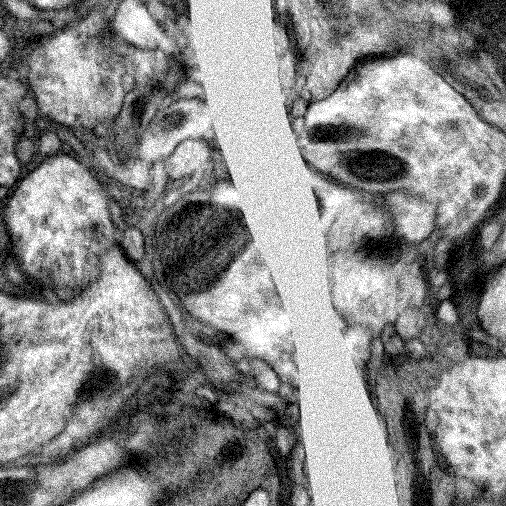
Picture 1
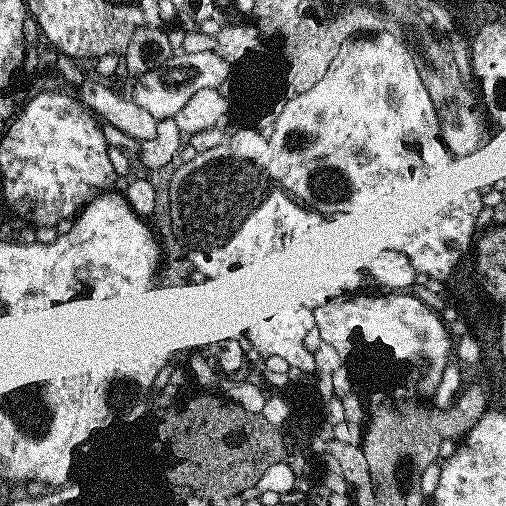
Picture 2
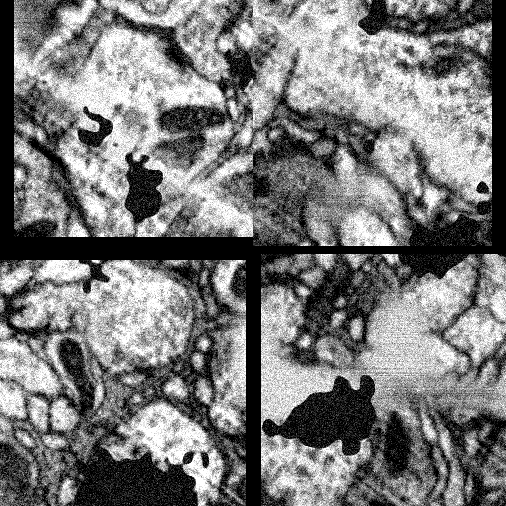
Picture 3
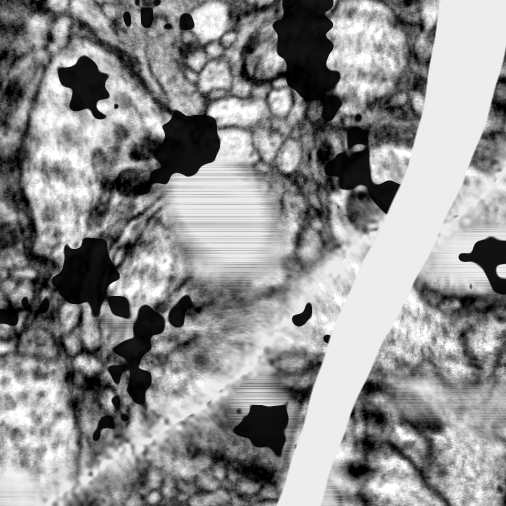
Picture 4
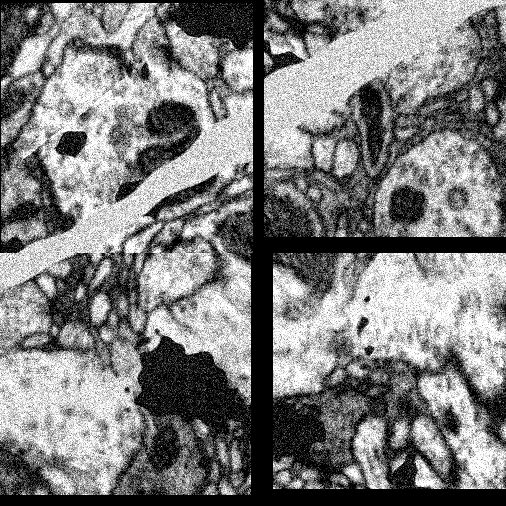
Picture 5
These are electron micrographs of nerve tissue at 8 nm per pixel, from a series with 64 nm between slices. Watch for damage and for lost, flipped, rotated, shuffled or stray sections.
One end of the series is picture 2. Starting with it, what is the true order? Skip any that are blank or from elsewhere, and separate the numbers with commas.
2, 1, 3, 5, 4

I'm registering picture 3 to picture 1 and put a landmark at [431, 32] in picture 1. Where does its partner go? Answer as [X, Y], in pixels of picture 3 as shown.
[96, 1]

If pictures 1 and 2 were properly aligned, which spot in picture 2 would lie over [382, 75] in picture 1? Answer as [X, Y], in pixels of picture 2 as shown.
[368, 54]

